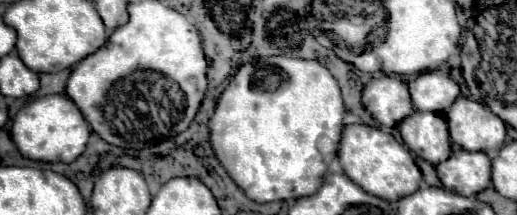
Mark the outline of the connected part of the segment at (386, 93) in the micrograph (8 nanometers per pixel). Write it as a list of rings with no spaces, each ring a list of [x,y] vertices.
[[[378,76],[362,90],[362,104],[382,126],[396,126],[402,118],[414,112],[410,102],[408,84],[398,76]]]

